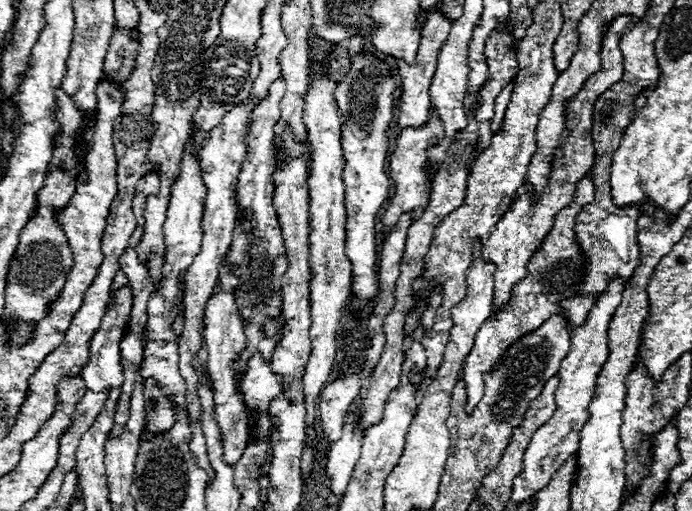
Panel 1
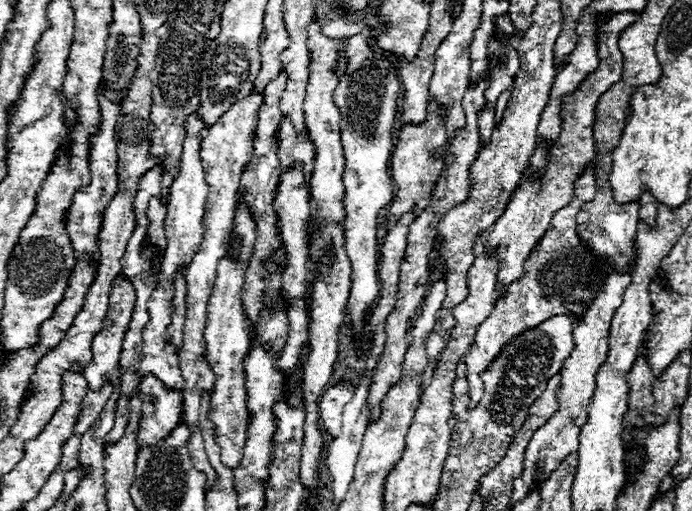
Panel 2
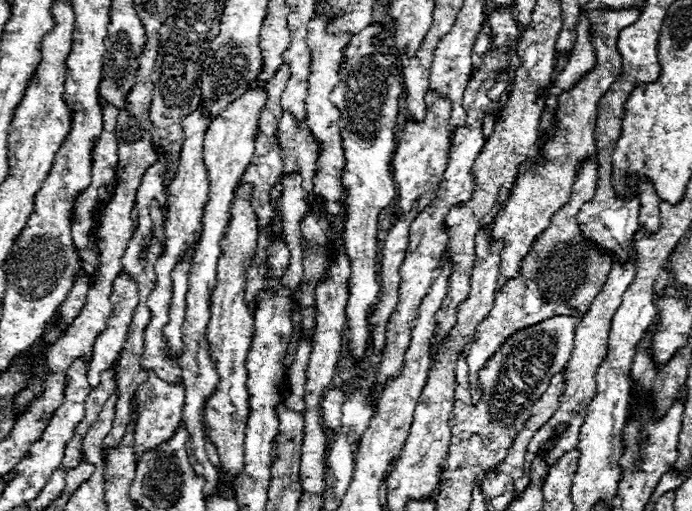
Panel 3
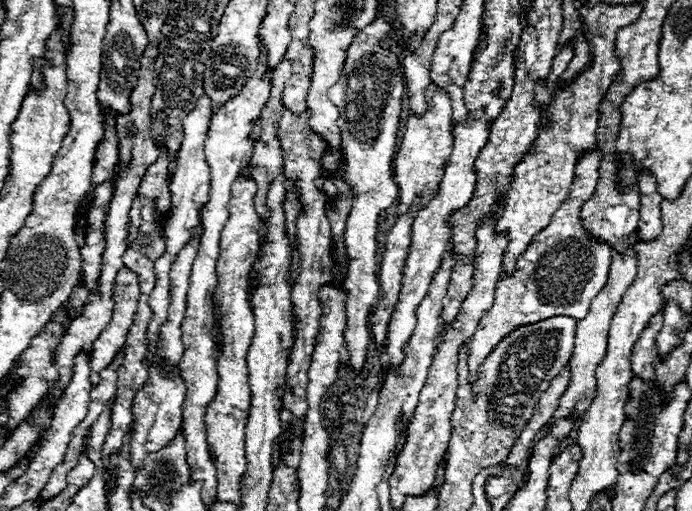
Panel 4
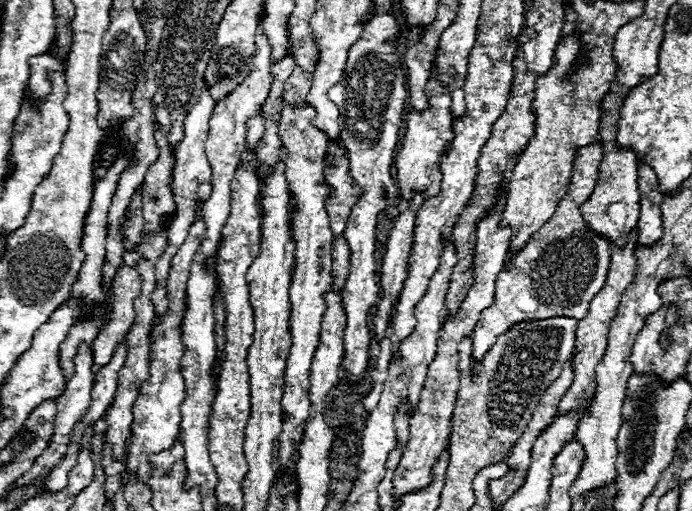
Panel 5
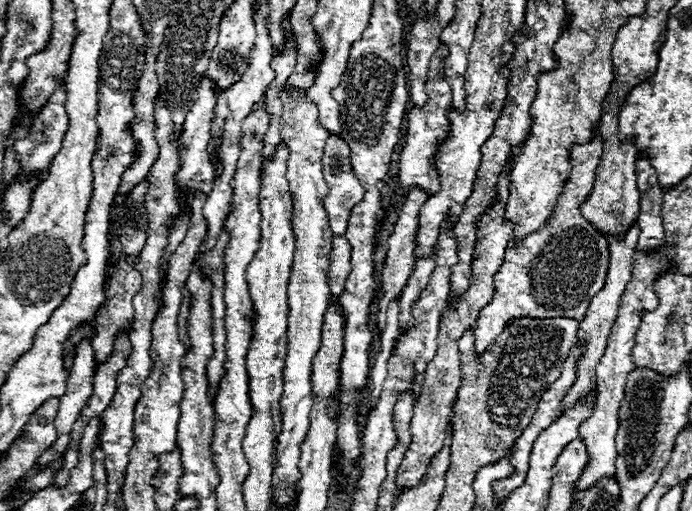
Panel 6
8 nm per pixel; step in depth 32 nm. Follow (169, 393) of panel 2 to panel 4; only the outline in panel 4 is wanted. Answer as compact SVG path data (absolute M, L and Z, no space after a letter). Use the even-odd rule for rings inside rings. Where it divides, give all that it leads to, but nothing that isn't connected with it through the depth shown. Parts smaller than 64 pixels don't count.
M152 366L150 368L150 378L142 384L142 388L136 394L134 400L134 422L132 422L132 442L130 442L130 452L132 452L132 466L134 470L144 466L144 458L150 452L158 452L160 448L168 446L176 432L180 430L182 424L182 402L186 396L186 386L180 374L170 374L170 376L162 376L164 368L160 366Z

